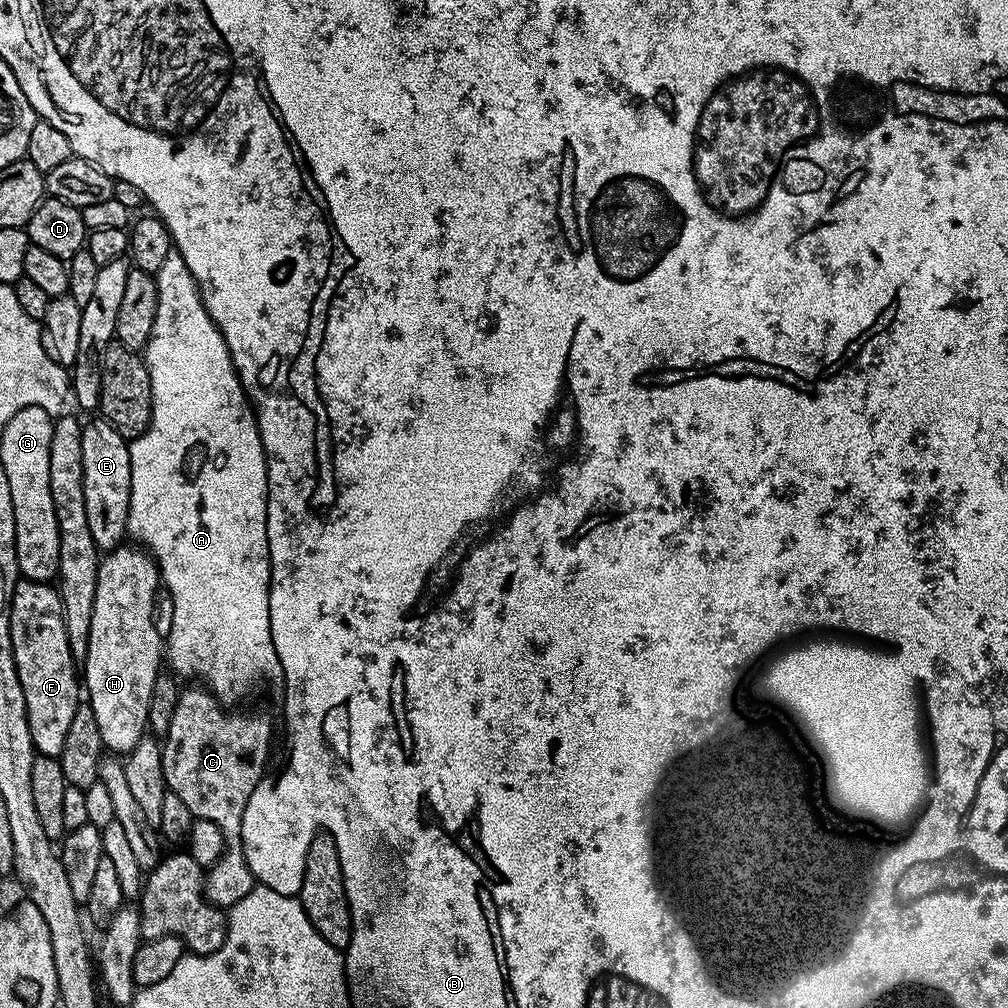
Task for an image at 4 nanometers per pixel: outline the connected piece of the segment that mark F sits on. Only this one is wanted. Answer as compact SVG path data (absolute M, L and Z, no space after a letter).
M23 578L17 580L10 606L10 638L14 642L14 662L18 666L18 678L22 681L22 691L26 694L30 738L39 755L58 758L66 742L66 730L70 730L70 722L82 703L82 684L78 679L78 664L72 658L70 642L66 642L66 622L60 593L51 583Z

